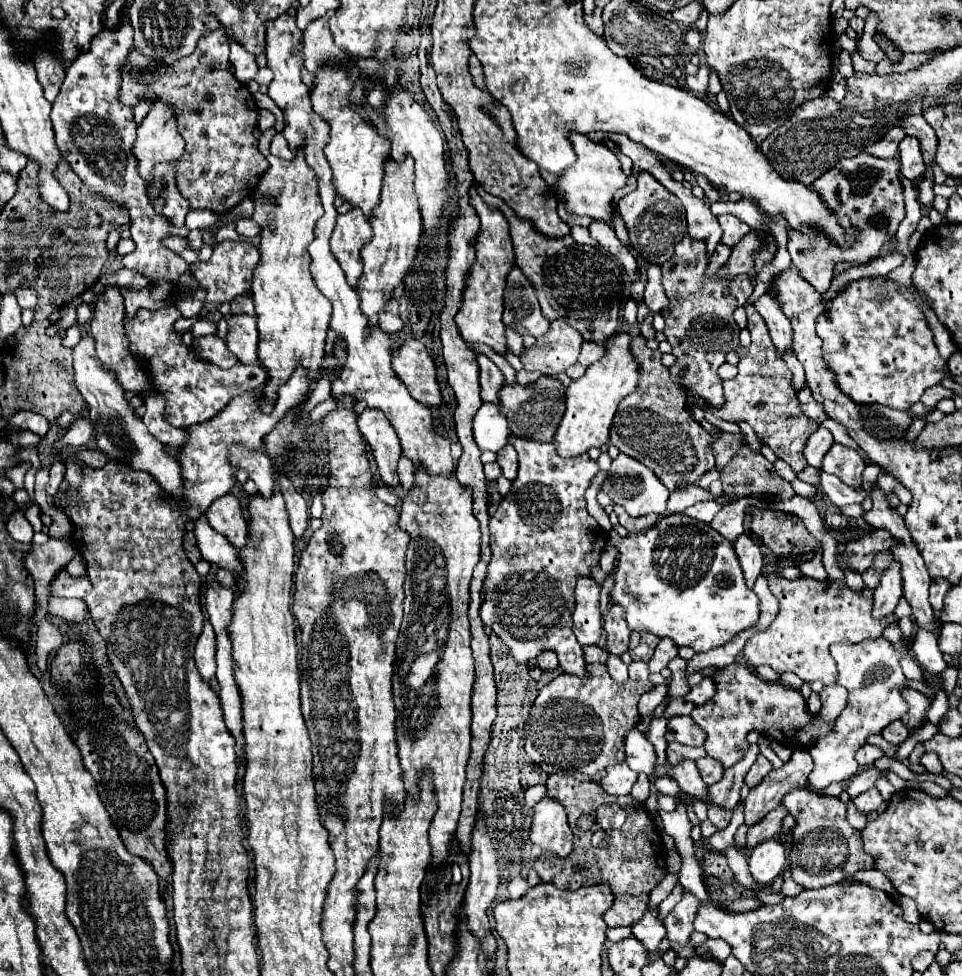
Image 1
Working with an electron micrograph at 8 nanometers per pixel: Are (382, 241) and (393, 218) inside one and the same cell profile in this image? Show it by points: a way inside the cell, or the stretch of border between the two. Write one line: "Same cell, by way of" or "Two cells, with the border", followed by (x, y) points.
Same cell, by way of (391, 230)

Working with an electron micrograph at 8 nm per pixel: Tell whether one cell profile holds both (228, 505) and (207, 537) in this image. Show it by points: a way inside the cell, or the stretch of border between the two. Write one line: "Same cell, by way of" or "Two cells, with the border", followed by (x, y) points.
Two cells, with the border (204, 515), (212, 529), (224, 535), (239, 550)

